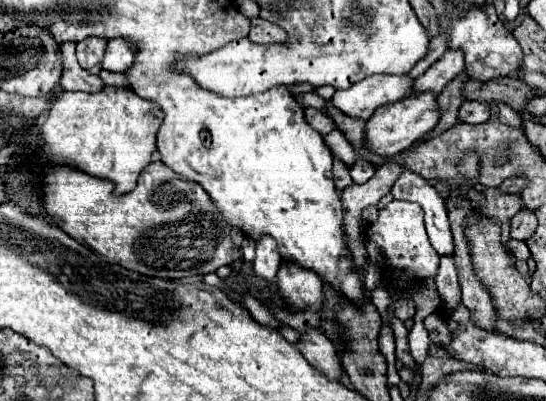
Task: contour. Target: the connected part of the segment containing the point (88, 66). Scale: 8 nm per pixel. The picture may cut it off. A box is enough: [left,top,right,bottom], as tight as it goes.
[76,36,108,74]

